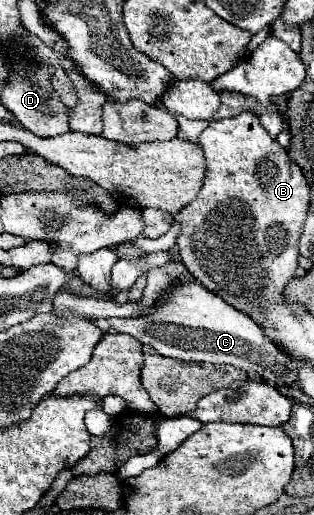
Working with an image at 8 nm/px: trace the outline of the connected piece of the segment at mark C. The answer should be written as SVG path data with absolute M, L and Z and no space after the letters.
M198 282L180 284L170 294L164 294L154 312L148 316L124 318L120 332L138 338L142 344L154 346L162 356L186 362L232 364L236 368L244 368L244 372L256 372L264 378L264 382L276 388L296 384L298 362L278 350L278 346L266 338L254 320L232 308L220 296L202 288Z

